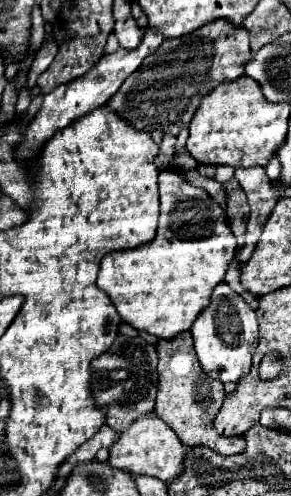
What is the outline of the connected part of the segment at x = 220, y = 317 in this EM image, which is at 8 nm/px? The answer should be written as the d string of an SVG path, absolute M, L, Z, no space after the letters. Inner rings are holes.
M225 282L213 290L211 306L207 306L207 310L199 314L191 328L191 334L199 364L207 372L207 376L221 382L239 382L245 374L249 374L253 352L259 342L257 316L251 306L241 296L237 296Z

